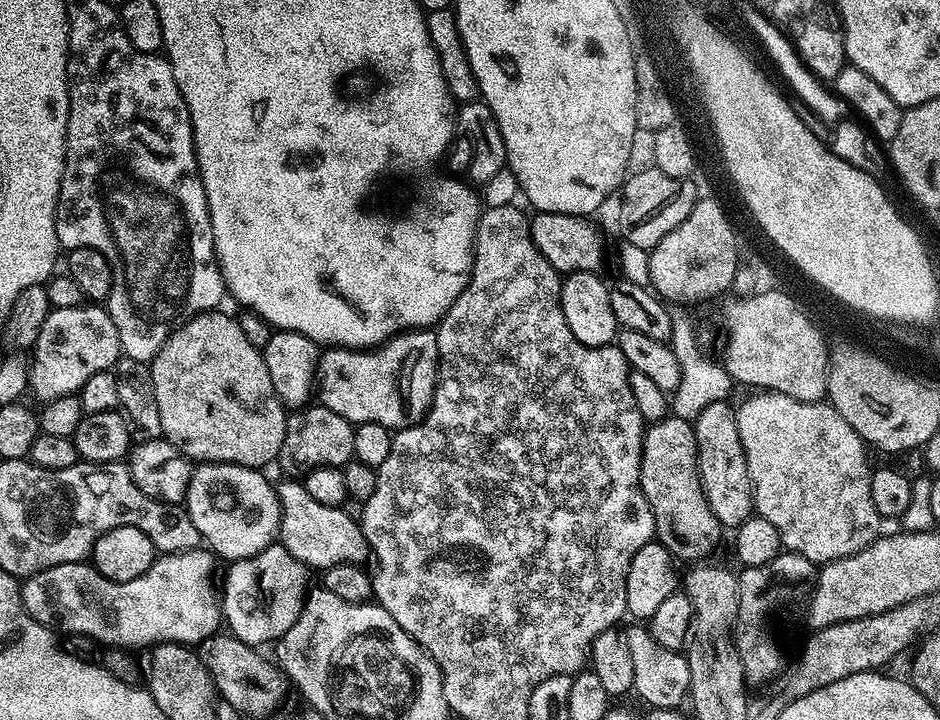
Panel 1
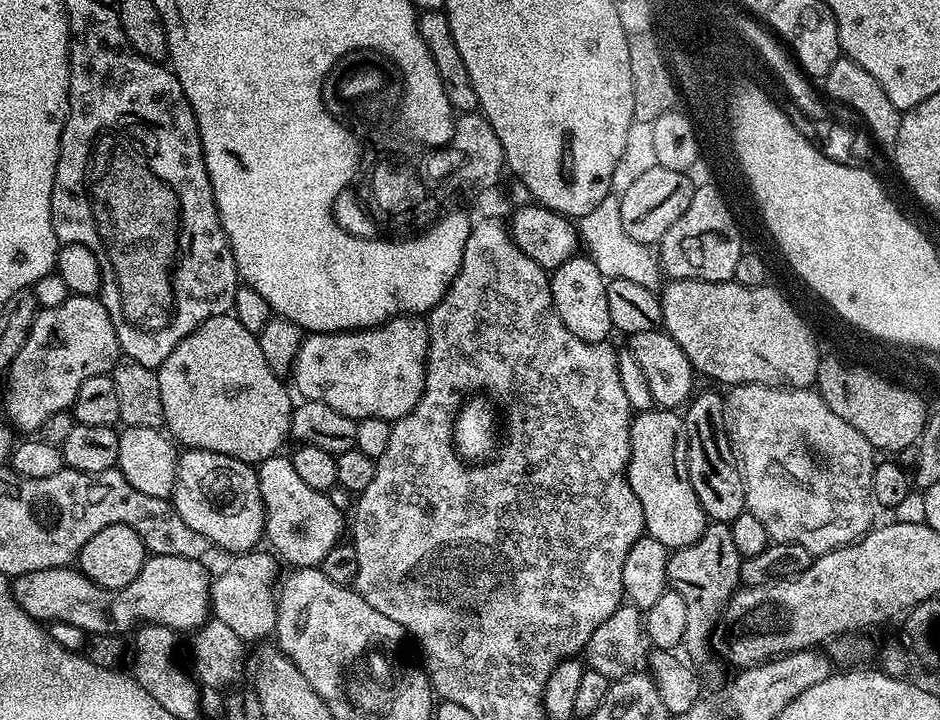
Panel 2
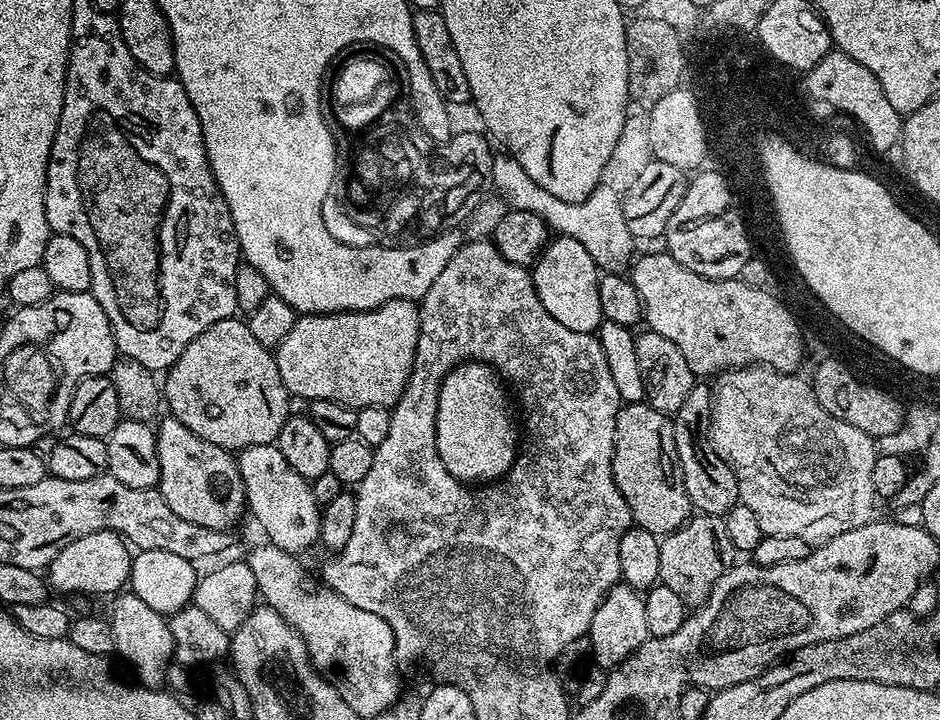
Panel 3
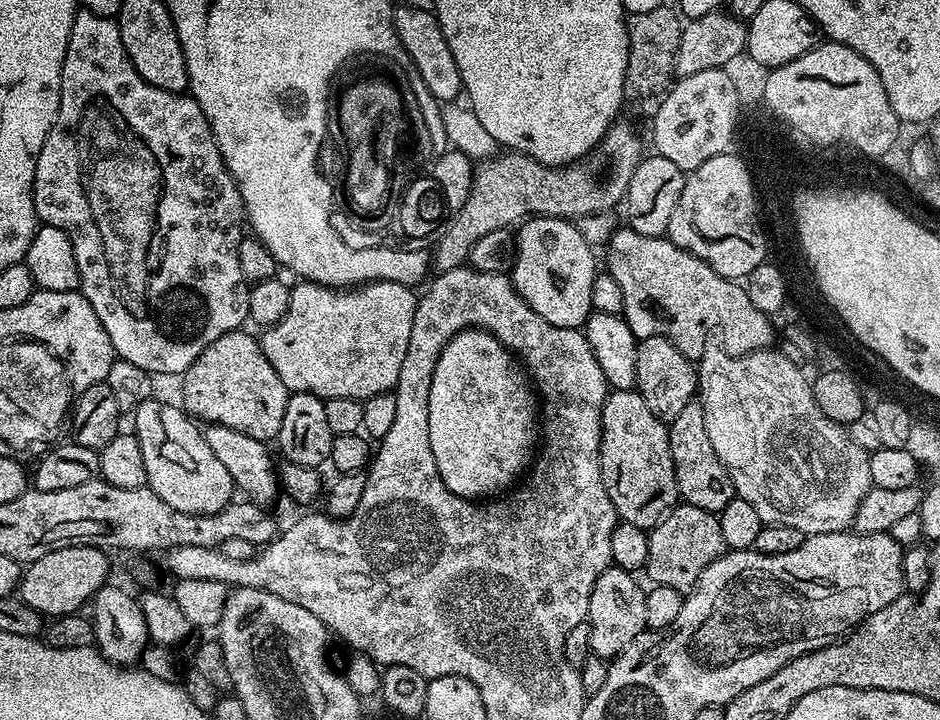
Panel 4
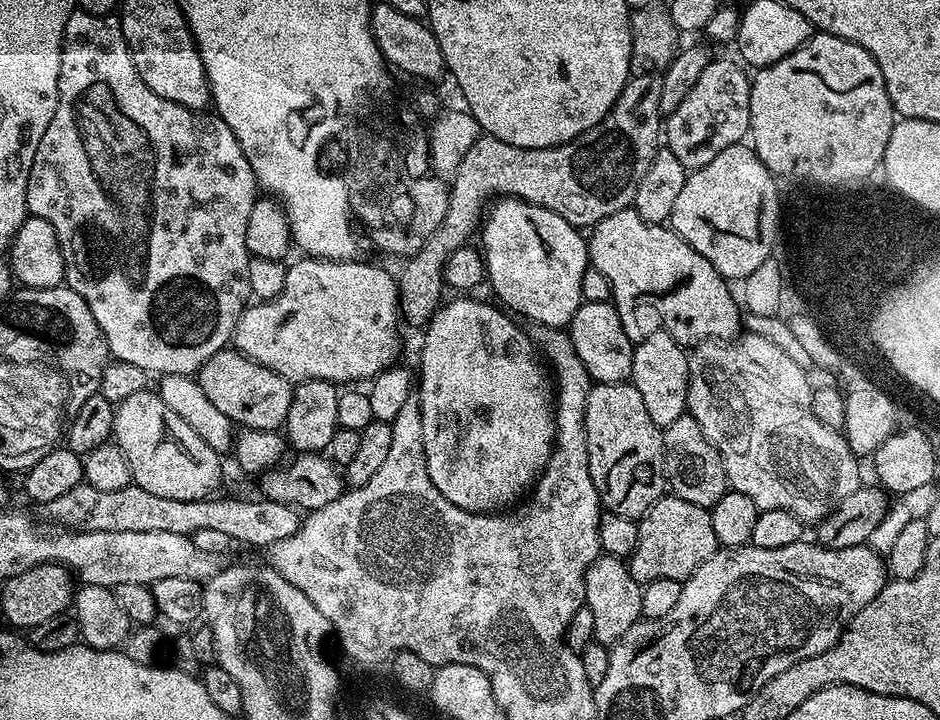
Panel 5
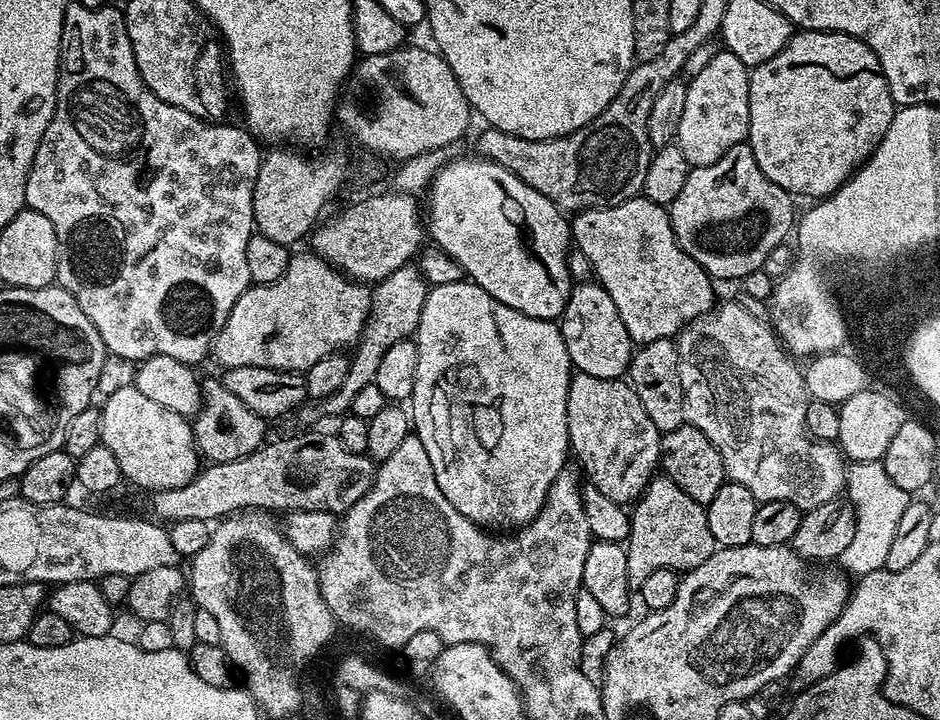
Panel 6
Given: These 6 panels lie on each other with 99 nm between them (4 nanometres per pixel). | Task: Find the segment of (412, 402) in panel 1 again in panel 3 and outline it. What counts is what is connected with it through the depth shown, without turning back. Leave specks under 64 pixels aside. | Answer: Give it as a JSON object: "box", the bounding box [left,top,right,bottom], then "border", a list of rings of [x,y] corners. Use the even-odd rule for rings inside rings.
{"box":[274,300,420,409],"border":[[[391,300],[377,308],[371,308],[368,312],[326,312],[323,314],[304,314],[297,319],[294,330],[286,336],[283,342],[274,350],[278,374],[282,382],[287,386],[289,393],[293,397],[301,396],[304,402],[314,400],[329,400],[344,404],[347,408],[386,408],[393,409],[397,402],[402,398],[402,394],[408,385],[410,372],[414,366],[416,357],[416,347],[418,346],[418,330],[420,329],[420,310],[415,300]]]}

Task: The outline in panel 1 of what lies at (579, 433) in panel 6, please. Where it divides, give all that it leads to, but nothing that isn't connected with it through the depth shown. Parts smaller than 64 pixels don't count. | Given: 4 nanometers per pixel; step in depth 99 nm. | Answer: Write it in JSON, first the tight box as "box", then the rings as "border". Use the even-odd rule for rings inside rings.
{"box":[640,414,722,562],"border":[[[669,414],[657,424],[648,424],[642,446],[640,485],[654,514],[655,539],[677,561],[704,562],[720,544],[722,526],[706,502],[696,453],[696,430],[691,420]]]}

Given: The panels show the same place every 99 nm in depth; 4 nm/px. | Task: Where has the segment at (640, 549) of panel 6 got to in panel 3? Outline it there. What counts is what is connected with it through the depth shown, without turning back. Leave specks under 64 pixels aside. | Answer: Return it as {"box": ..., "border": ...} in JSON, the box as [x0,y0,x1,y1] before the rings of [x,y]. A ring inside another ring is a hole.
{"box":[658,514,738,610],"border":[[[696,514],[689,518],[678,530],[663,537],[658,550],[659,583],[670,586],[678,598],[689,609],[695,610],[706,602],[710,590],[737,563],[738,553],[734,542],[726,531],[723,516]]]}

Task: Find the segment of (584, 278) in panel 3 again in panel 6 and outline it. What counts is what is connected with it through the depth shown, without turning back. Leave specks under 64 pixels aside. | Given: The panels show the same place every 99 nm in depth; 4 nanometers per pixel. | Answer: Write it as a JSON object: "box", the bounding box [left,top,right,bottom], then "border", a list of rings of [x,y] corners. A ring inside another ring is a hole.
{"box":[426,158,574,320],"border":[[[483,158],[475,159],[449,159],[443,170],[432,179],[426,192],[426,232],[431,243],[450,254],[465,277],[486,290],[486,294],[498,298],[498,302],[530,318],[556,320],[564,315],[564,307],[574,287],[568,273],[570,224],[565,213],[550,202],[550,198],[526,186],[522,178],[500,164]]]}

